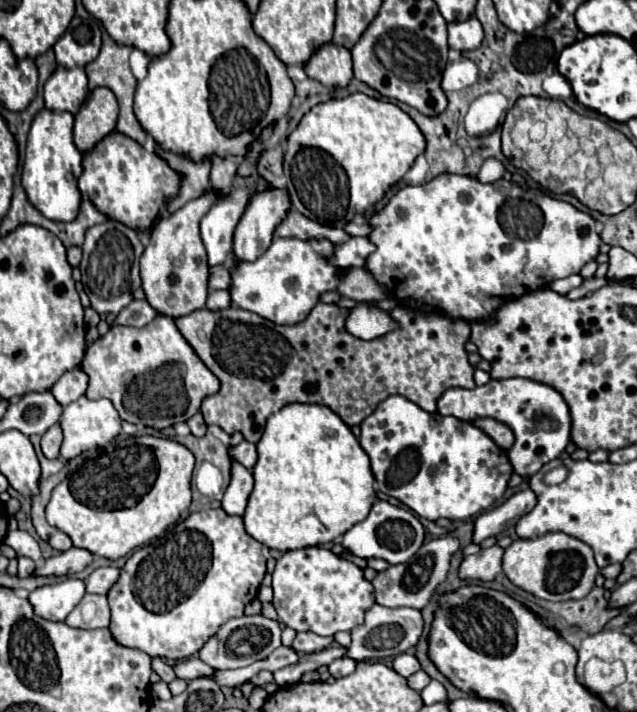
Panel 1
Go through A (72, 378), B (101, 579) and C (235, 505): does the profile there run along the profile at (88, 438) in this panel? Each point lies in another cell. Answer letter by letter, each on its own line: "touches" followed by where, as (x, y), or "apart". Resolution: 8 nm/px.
A: touches (73, 401)
B: apart
C: apart

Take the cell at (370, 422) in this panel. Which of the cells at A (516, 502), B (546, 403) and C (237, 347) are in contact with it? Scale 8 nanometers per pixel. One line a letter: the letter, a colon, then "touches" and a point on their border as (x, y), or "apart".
A: touches (487, 510)
B: touches (454, 416)
C: touches (406, 399)

